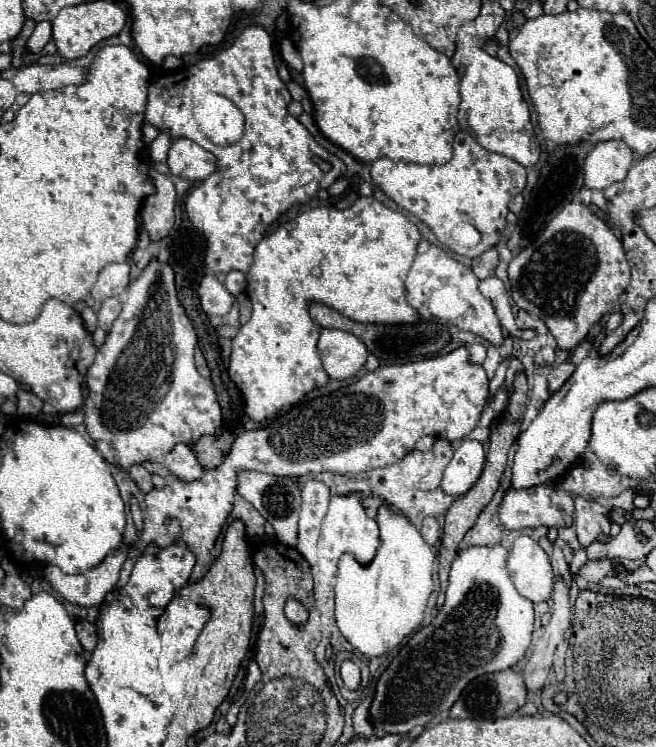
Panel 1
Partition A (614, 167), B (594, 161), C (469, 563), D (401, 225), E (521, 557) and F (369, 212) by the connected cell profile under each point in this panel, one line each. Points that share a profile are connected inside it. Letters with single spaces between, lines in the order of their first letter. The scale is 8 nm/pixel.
A B
C
D F
E

